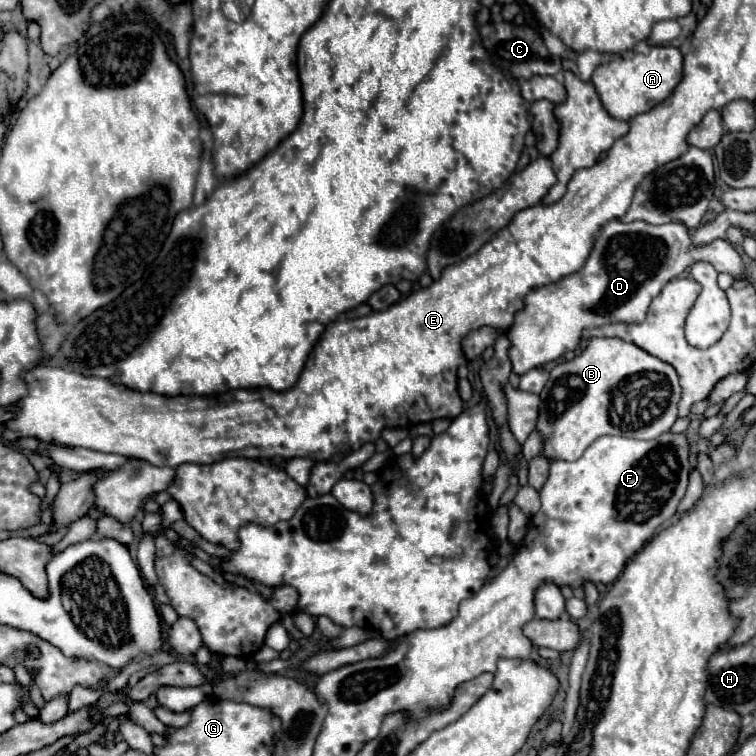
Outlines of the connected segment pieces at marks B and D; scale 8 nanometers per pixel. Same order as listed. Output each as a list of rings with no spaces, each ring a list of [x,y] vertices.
[[[593,337],[589,341],[589,347],[579,357],[575,357],[573,361],[559,363],[551,371],[549,381],[545,383],[545,389],[541,391],[539,397],[541,405],[535,431],[539,431],[543,437],[541,455],[547,455],[547,461],[555,459],[575,461],[601,435],[621,435],[651,441],[667,433],[677,419],[677,401],[681,397],[681,387],[677,373],[669,363],[645,353],[643,349],[627,341],[615,337],[613,339]]]
[[[605,223],[585,265],[555,283],[531,291],[525,299],[523,311],[517,311],[515,321],[507,331],[507,339],[511,341],[509,359],[513,373],[523,375],[529,369],[543,367],[545,363],[563,357],[567,351],[575,351],[579,347],[581,331],[587,327],[643,323],[651,301],[661,293],[661,289],[697,261],[707,261],[719,273],[729,273],[735,279],[745,275],[745,265],[731,243],[715,239],[703,247],[695,247],[695,243],[691,243],[689,229],[683,223]]]

